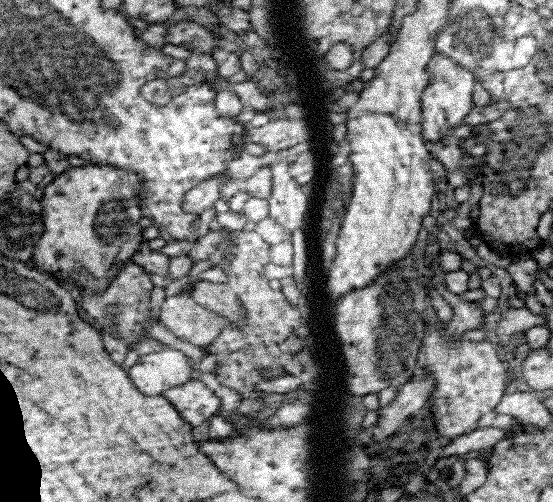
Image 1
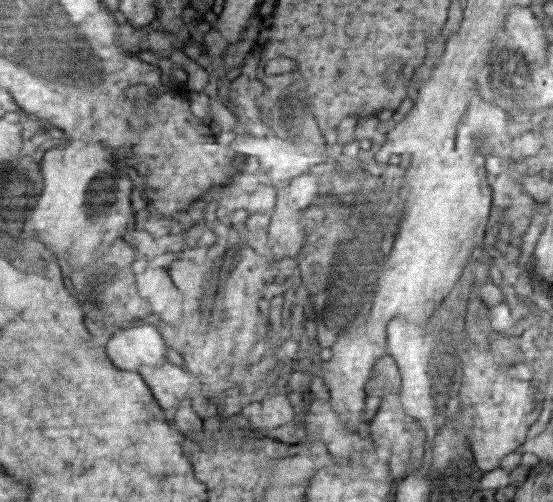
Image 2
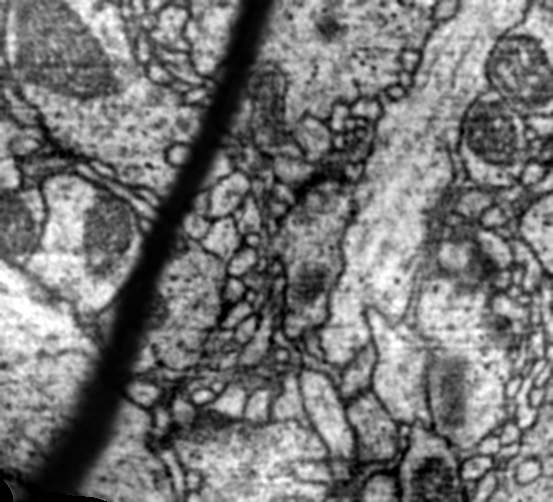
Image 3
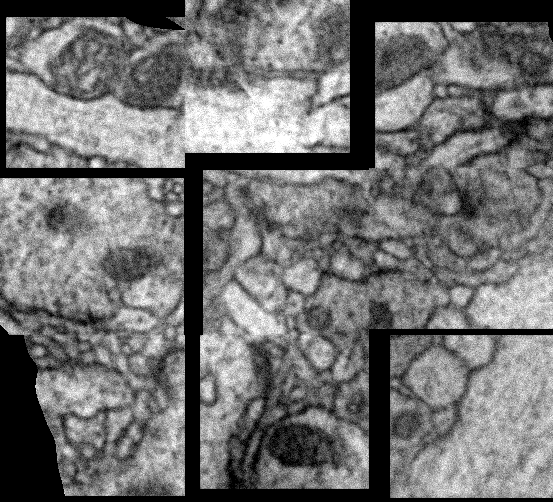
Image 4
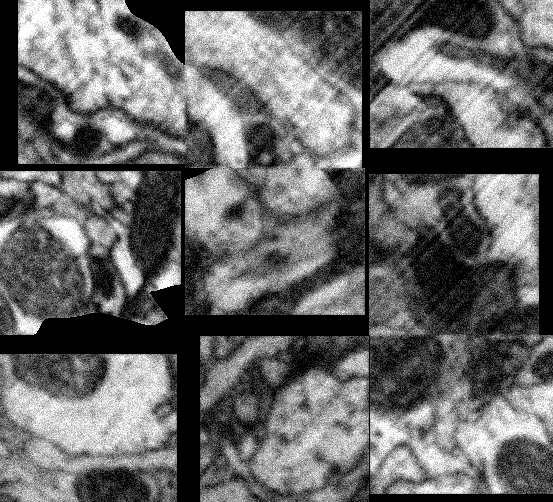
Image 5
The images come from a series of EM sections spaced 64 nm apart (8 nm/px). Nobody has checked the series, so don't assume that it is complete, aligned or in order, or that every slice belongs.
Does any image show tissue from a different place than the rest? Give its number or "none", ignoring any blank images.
5

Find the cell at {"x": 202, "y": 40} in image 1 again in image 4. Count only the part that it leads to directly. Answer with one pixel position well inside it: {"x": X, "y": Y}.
{"x": 117, "y": 421}

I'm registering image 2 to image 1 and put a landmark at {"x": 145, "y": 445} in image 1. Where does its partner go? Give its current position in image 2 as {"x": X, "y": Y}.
{"x": 115, "y": 418}

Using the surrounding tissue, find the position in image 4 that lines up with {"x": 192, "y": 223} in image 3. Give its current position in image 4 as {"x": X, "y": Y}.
{"x": 292, "y": 307}

